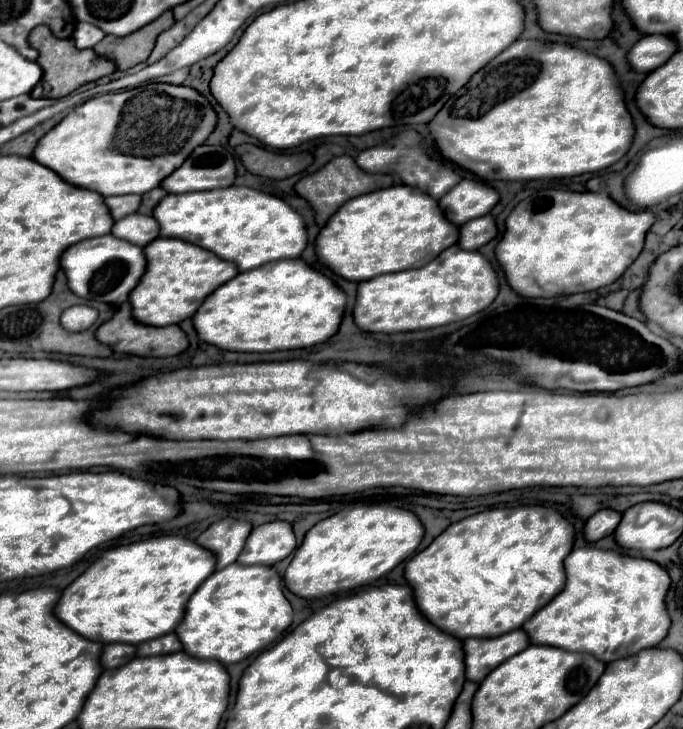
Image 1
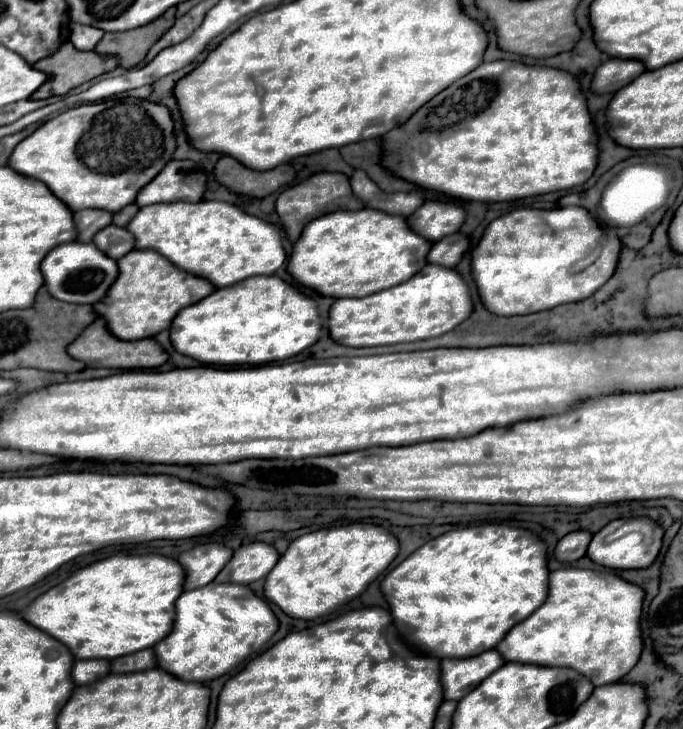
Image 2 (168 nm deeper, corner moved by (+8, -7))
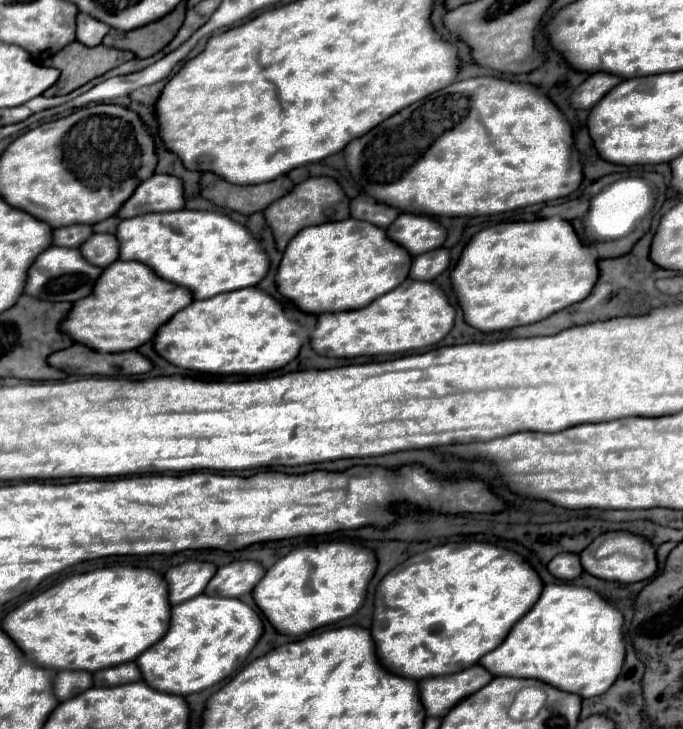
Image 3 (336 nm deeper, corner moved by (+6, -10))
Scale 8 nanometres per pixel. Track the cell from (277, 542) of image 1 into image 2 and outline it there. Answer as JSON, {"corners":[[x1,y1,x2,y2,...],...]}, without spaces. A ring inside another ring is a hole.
{"corners":[[264,541,242,545,240,549,234,551,228,565,224,567,224,571,220,571,220,575,214,581,216,583,232,581,248,585,252,581,266,577,268,571,272,571,272,567,278,563,278,559,280,559,278,551]]}

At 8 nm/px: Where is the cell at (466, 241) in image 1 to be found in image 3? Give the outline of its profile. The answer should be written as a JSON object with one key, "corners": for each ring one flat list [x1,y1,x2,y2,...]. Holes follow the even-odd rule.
{"corners":[[446,248,430,250,430,252,420,254,418,258,412,260,408,278,430,282,430,280,434,280,436,276,440,276,440,274,448,268,448,264,450,264,450,254,448,254]]}

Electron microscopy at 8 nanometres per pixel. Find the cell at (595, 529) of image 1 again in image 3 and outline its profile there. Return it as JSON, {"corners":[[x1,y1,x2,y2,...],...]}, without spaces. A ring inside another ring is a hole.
{"corners":[[558,554,548,564,548,572,558,580,576,580,582,574,582,566,576,554]]}

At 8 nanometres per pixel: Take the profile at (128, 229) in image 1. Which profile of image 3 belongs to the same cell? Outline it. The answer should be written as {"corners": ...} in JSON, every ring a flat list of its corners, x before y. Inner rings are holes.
{"corners":[[92,234,80,246,80,252,90,264,106,268,118,260,118,240,112,234]]}

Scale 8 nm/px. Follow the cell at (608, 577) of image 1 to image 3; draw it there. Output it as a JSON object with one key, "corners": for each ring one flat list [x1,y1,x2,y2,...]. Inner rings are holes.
{"corners":[[554,582,544,586,538,602,514,624,502,646,486,654,480,664,492,676,534,678,558,690,592,698,604,694,622,670,626,654,622,624,618,608,594,590]]}

